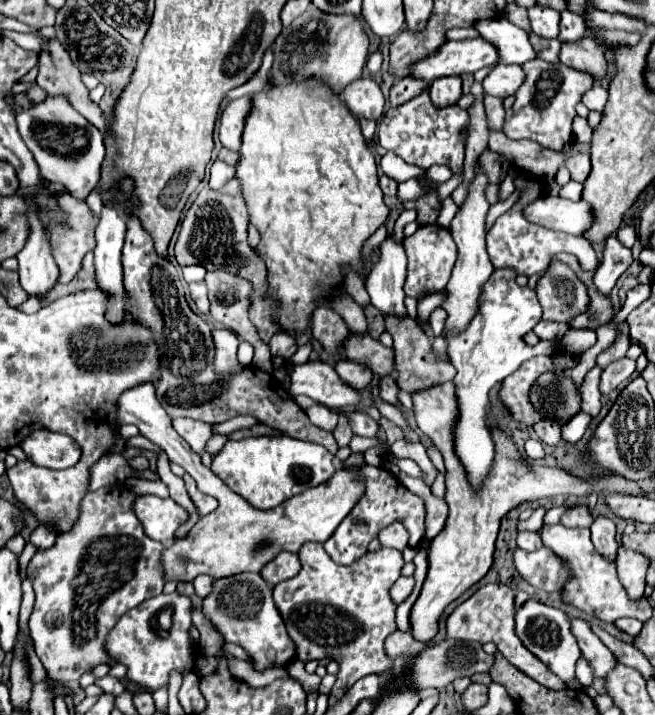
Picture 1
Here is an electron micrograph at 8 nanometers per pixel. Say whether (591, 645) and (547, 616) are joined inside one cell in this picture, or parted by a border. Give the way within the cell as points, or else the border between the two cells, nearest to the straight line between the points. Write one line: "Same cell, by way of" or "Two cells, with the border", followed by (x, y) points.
Two cells, with the border (567, 616), (570, 622), (570, 629), (573, 636), (577, 639), (582, 655)

